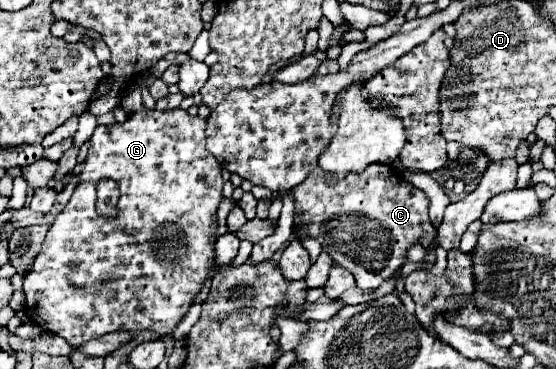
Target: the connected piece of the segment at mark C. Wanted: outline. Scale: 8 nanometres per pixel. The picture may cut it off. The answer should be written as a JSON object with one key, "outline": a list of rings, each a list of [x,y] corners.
{"outline":[[[372,164],[360,174],[348,174],[344,180],[338,180],[336,184],[326,182],[326,174],[316,168],[308,178],[292,188],[294,196],[294,226],[296,226],[296,240],[300,240],[302,234],[310,238],[318,238],[322,244],[322,250],[330,254],[334,266],[346,268],[358,288],[372,288],[376,290],[384,280],[398,278],[400,268],[406,264],[406,252],[410,246],[420,244],[424,248],[430,246],[430,242],[436,236],[436,228],[430,224],[428,218],[428,198],[422,190],[406,184],[390,166]]]}

